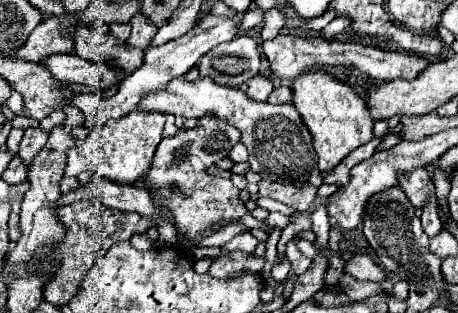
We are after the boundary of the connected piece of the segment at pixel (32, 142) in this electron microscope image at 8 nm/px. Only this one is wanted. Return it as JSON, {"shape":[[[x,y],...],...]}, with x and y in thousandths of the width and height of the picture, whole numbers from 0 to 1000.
{"shape":[[[57,409],[52,415],[52,441],[44,454],[39,498],[48,505],[48,518],[57,530],[66,530],[74,498],[100,466],[100,447],[105,447],[105,428],[96,415],[87,415],[87,409]]]}

